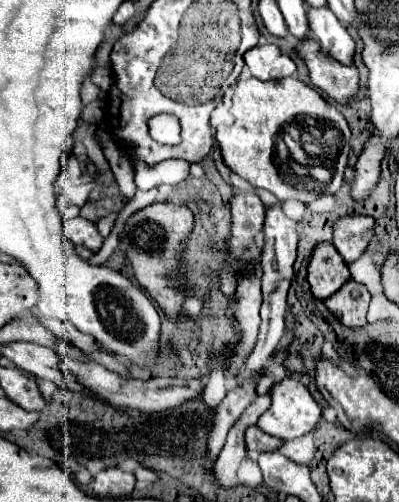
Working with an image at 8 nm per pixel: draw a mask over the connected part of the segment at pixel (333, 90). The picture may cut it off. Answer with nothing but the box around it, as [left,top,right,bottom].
[296,39,358,103]

